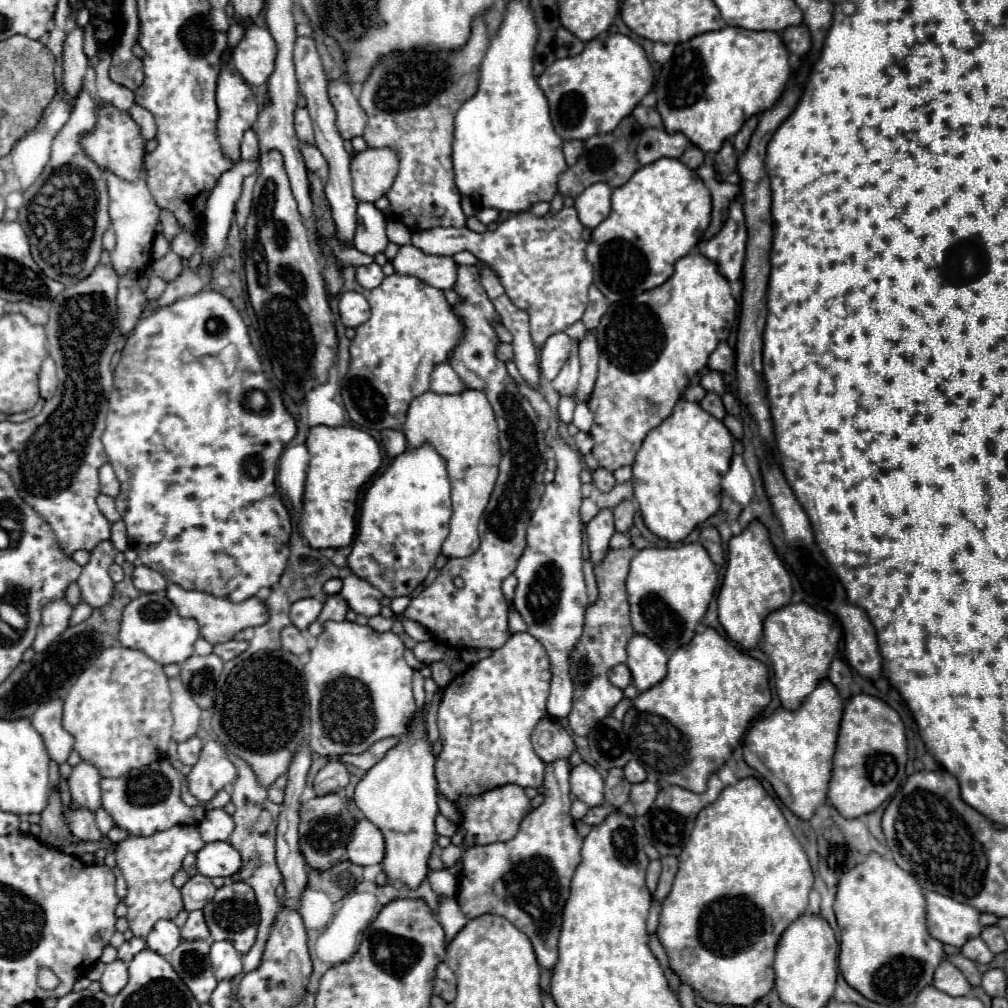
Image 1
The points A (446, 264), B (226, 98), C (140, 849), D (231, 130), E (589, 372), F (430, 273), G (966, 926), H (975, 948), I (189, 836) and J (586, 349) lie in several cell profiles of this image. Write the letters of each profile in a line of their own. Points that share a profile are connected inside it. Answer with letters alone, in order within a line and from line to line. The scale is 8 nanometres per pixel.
A F
B D
C I
E J
G
H

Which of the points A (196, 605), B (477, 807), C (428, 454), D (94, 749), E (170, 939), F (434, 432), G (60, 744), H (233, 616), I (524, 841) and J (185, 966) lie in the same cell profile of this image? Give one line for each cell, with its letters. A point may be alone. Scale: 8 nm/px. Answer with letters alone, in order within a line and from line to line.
A H
B
C
D
E
F
G
I
J

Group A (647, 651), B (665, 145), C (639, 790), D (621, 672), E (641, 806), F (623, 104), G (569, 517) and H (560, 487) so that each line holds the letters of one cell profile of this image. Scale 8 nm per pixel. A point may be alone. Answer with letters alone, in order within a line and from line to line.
A
B
C E
D
F
G H

